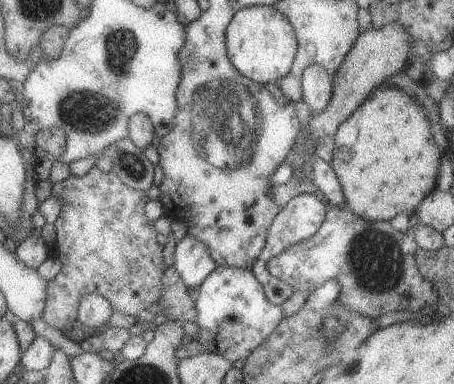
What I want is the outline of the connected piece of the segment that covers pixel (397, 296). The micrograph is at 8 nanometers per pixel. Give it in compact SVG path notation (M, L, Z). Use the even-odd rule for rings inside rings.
M327 205L324 220L318 230L310 238L288 246L284 252L270 257L266 262L266 270L270 276L288 284L293 291L298 289L312 292L324 282L335 280L340 286L338 302L353 309L360 316L376 319L386 312L398 312L399 310L416 312L424 306L436 304L438 294L433 290L430 282L422 278L418 272L415 262L417 248L412 235L397 231L388 221L366 222L366 218L360 218L358 214L354 214L349 209Z

